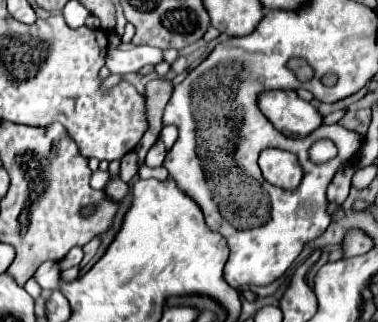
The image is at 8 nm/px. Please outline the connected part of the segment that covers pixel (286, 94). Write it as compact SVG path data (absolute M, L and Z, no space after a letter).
M273 90L259 96L259 108L269 122L289 138L309 136L323 124L323 116L313 104L301 100L293 90Z

